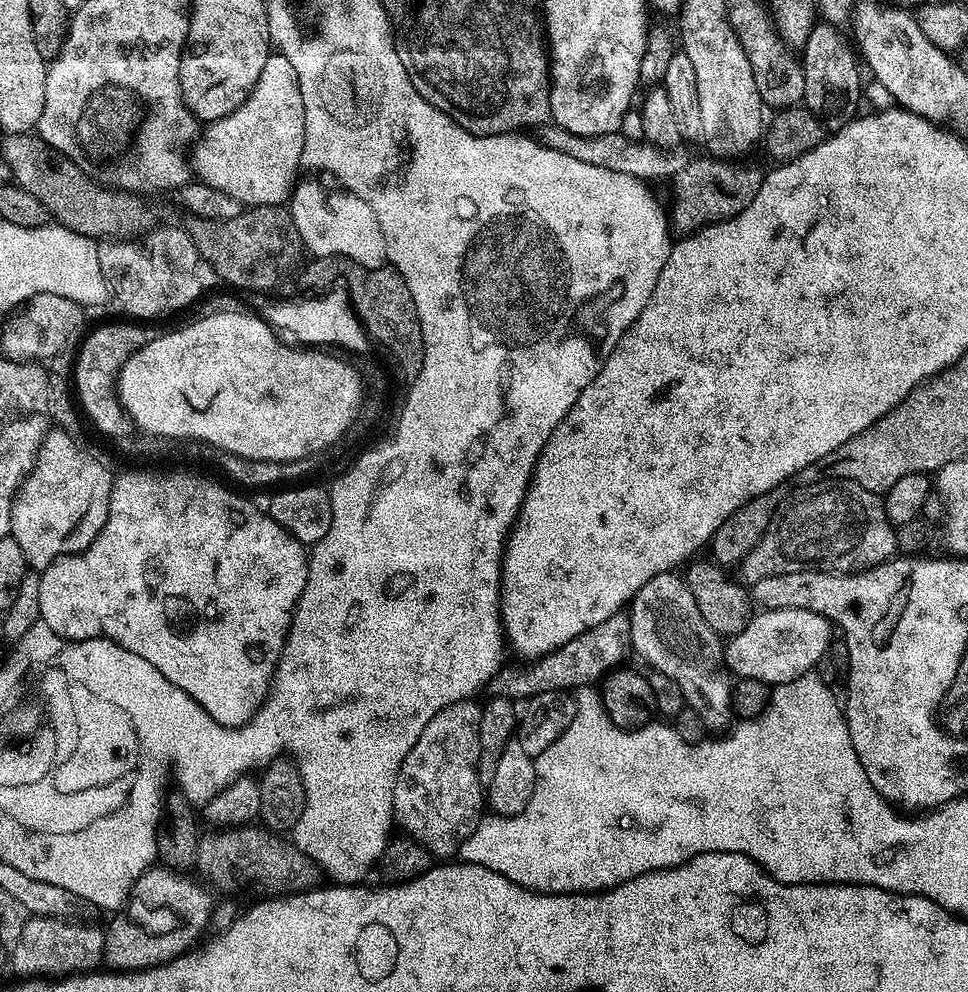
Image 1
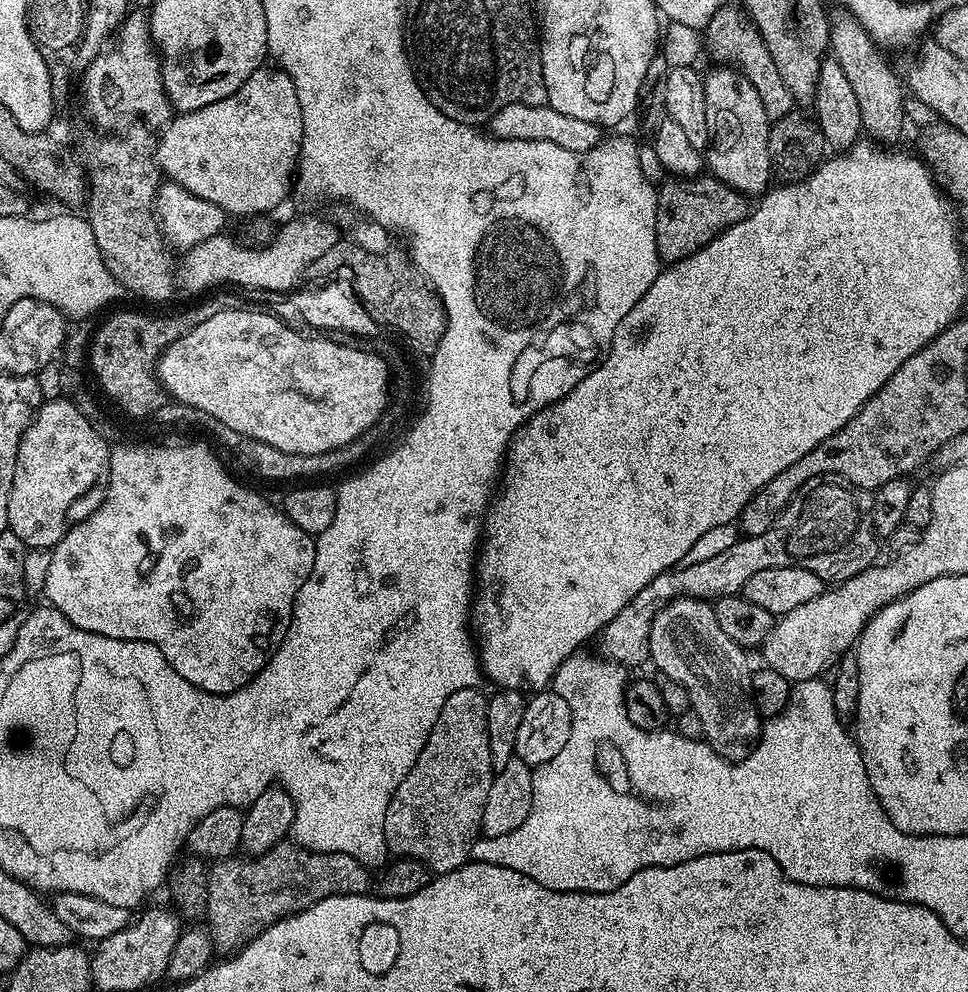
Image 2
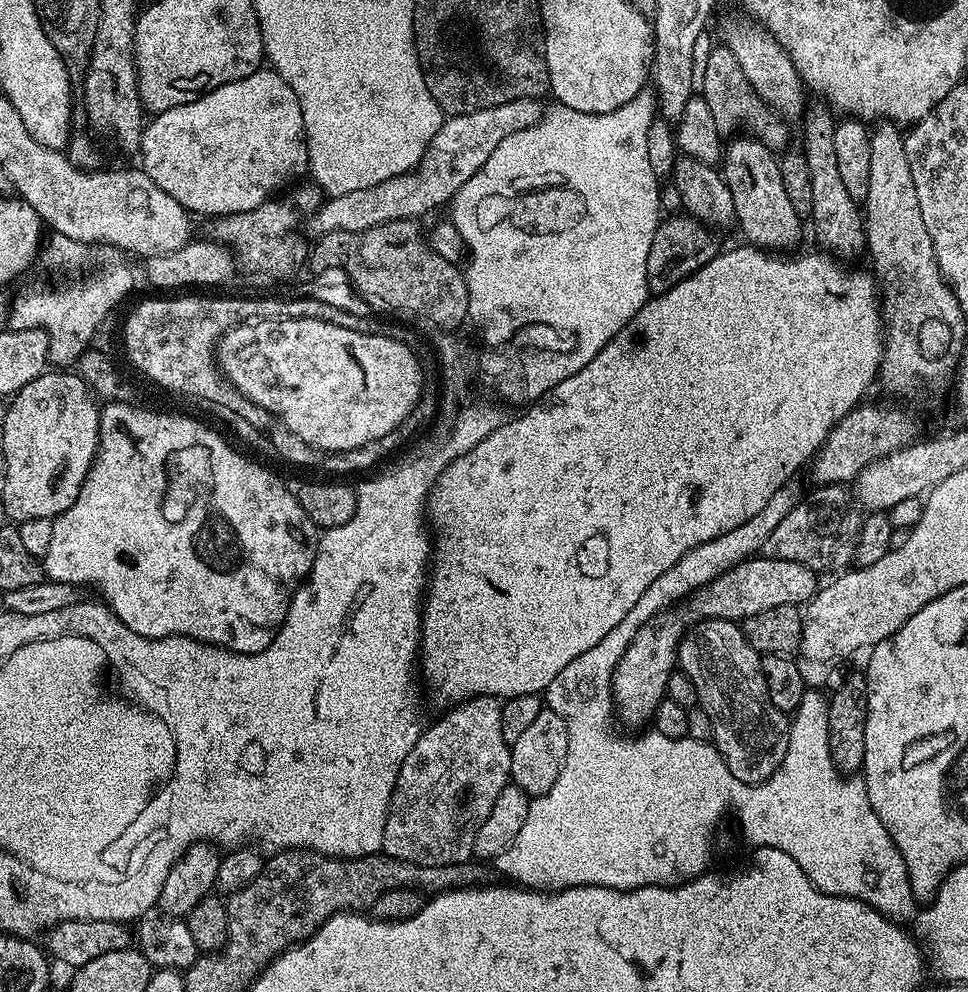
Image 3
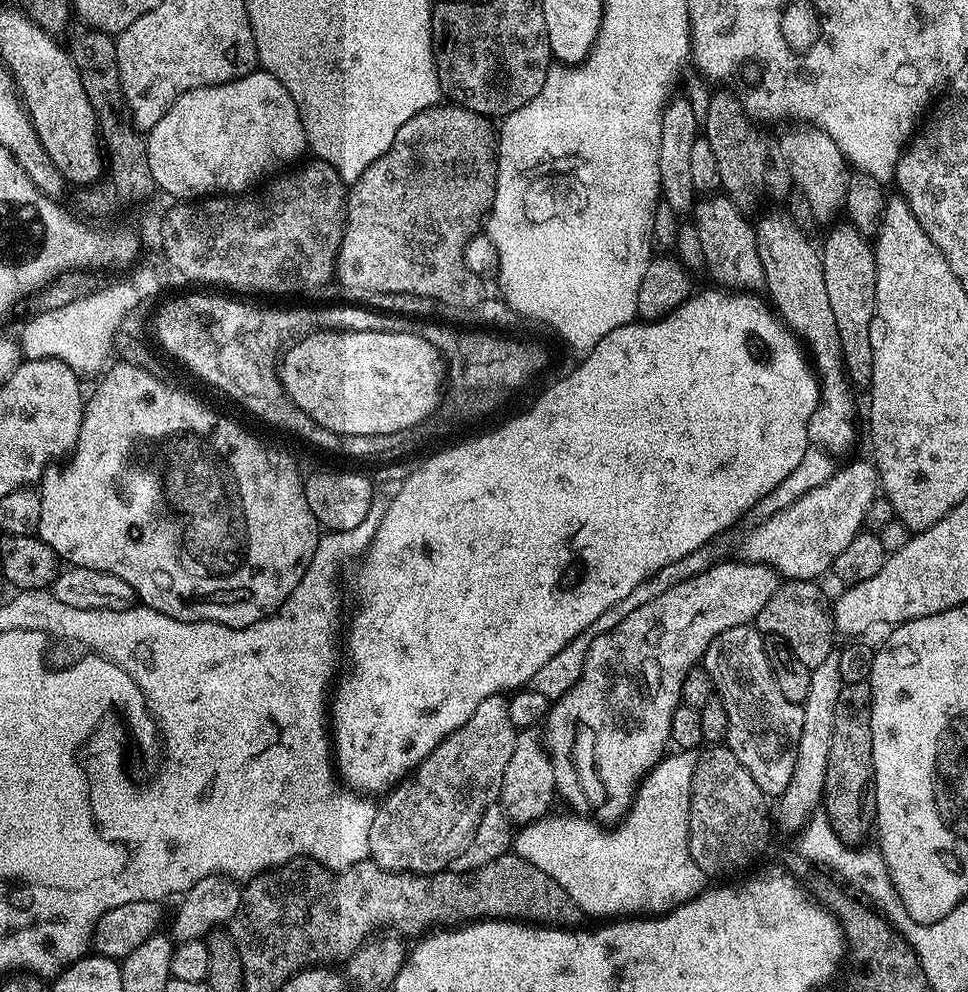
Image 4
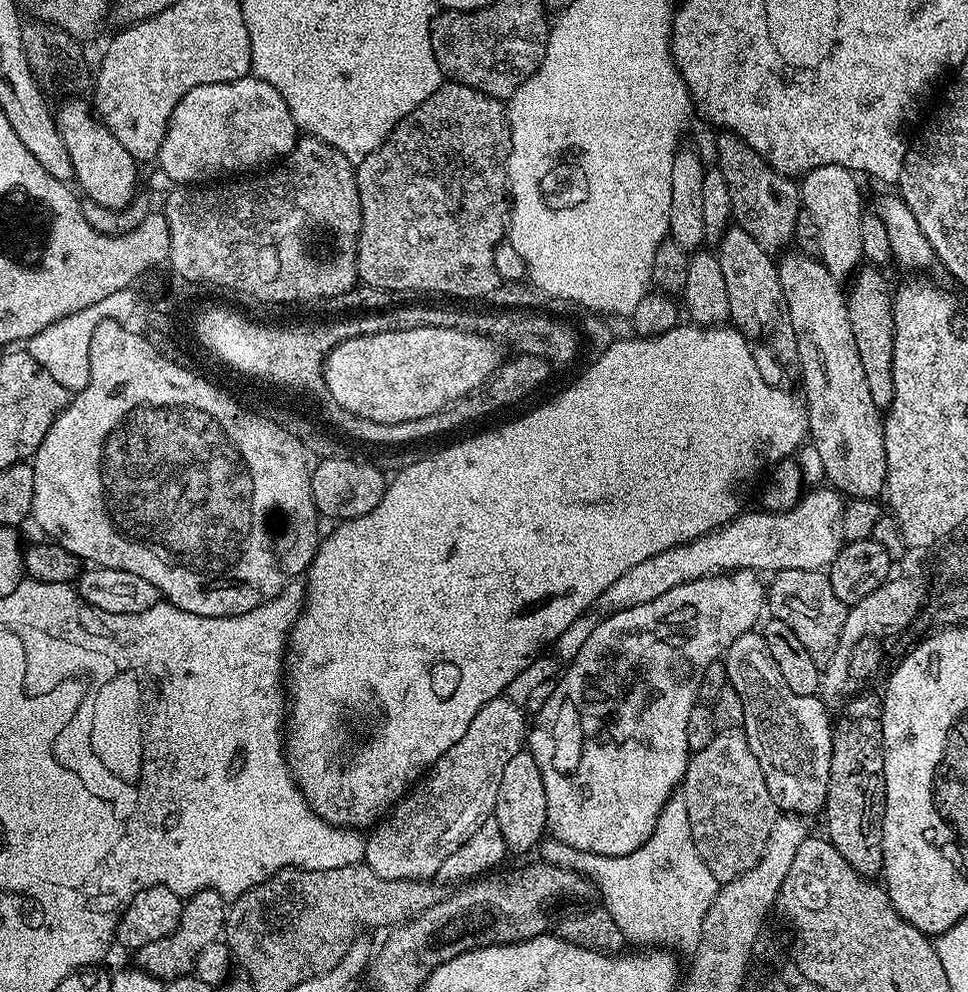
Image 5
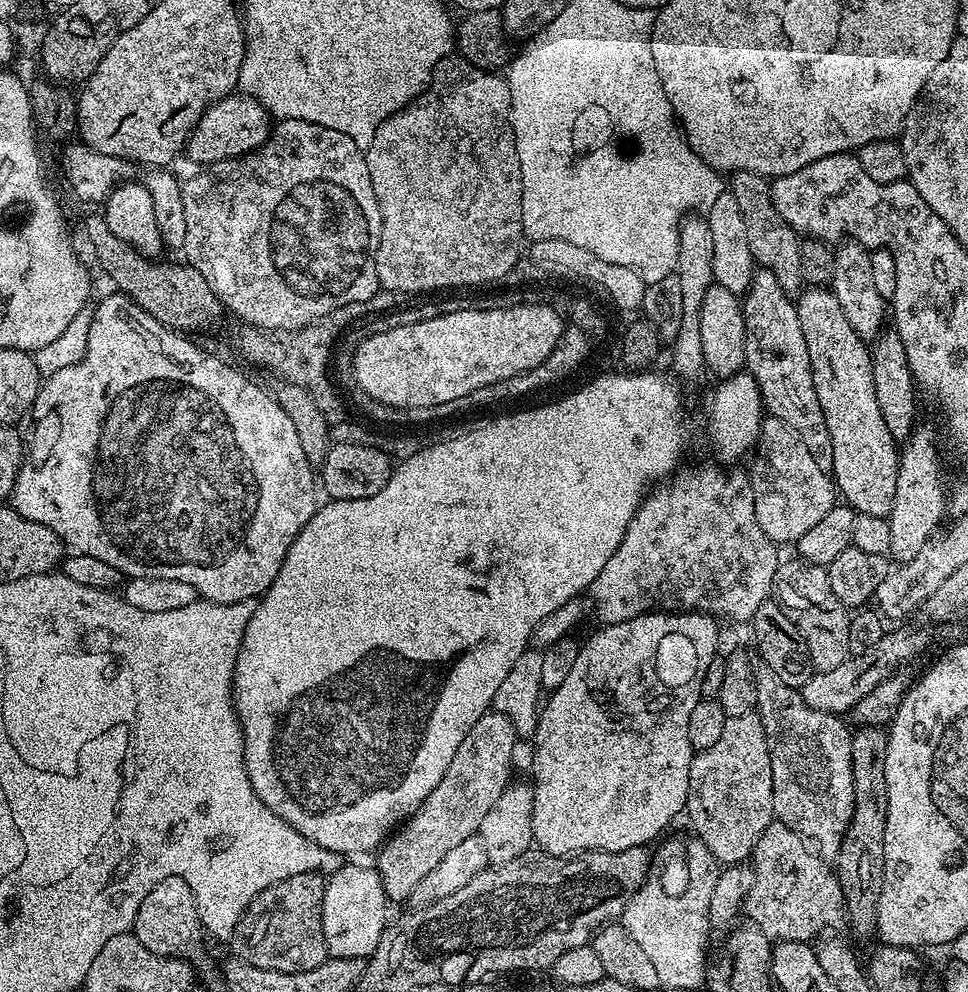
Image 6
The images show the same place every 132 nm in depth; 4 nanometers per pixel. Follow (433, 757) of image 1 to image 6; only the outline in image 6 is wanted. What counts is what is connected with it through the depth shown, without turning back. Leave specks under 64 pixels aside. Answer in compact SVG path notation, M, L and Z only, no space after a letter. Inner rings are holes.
M489 710L474 722L470 734L466 734L462 746L458 746L450 770L442 774L442 782L430 790L426 802L422 802L418 811L408 817L375 853L374 867L382 878L382 890L389 901L407 901L414 886L418 886L454 846L479 833L482 818L490 814L490 806L502 798L502 790L510 782L508 775L512 772L512 751L516 743L516 731L506 714Z

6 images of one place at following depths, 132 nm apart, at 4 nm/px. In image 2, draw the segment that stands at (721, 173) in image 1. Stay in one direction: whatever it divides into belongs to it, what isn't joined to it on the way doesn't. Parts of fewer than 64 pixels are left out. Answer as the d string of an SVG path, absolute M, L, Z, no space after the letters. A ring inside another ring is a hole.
M711 174L691 178L668 178L659 185L656 197L656 249L665 265L678 262L706 246L717 234L734 226L750 211L750 204L741 193L728 188Z

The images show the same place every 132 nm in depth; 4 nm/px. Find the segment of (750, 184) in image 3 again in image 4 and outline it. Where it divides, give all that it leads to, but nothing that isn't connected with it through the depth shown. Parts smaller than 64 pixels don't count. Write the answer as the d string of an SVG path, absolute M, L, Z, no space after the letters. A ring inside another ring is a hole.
M780 210L780 212L768 212L759 221L758 219L754 224L756 230L756 241L758 242L758 258L762 258L762 274L764 275L763 287L768 288L766 291L767 299L770 301L773 309L778 313L781 320L784 321L793 331L796 331L799 335L803 334L806 336L807 340L814 346L814 366L818 371L818 379L820 382L820 405L814 410L814 414L810 418L808 423L808 438L809 441L815 447L824 449L825 452L829 454L837 454L836 452L844 452L852 443L856 440L856 428L852 425L852 396L848 393L848 388L850 389L850 381L844 370L844 357L840 354L840 339L838 338L838 326L834 322L834 313L830 311L830 298L826 294L826 278L822 278L822 258L820 257L819 247L814 243L812 245L812 236L809 233L804 232L800 227L793 222L793 220L788 217L787 211Z

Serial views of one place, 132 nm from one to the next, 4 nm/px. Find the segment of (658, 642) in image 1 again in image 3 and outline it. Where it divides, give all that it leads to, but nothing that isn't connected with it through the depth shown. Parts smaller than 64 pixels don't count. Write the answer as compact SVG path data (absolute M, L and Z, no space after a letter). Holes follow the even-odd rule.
M701 619L692 629L685 631L680 638L678 649L678 668L685 672L694 682L696 703L699 708L710 714L712 723L711 743L720 751L724 765L743 784L761 784L782 762L788 749L789 717L774 702L770 702L770 694L766 690L766 678L762 674L760 665L761 653L750 646L744 637L744 629L734 620Z

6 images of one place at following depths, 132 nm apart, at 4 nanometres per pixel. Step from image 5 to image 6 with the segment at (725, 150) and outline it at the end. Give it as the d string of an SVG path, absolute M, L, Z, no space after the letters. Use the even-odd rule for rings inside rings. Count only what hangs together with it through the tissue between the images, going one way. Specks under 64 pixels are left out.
M753 172L731 173L730 190L738 206L742 210L742 219L746 221L746 239L750 246L750 254L760 268L770 270L774 278L778 278L778 286L789 294L796 294L805 287L802 278L802 257L799 256L801 237L778 214L778 210L772 201L770 184L765 177Z

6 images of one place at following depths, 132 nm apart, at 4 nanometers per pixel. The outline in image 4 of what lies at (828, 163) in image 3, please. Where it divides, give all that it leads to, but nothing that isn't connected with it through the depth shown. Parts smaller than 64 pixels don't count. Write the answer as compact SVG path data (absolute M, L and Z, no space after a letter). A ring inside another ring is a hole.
M836 224L824 236L824 244L819 245L822 258L822 278L826 278L826 294L830 298L830 311L834 313L834 322L838 326L840 354L844 357L844 370L853 385L867 389L872 382L874 354L870 350L870 322L874 318L874 286L876 285L876 253L874 244L867 236L852 224Z

